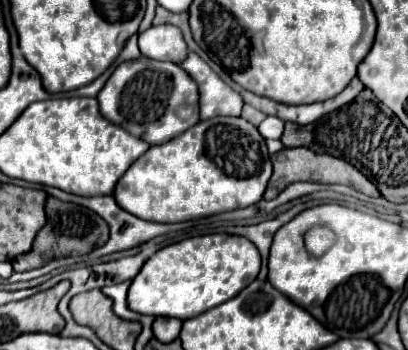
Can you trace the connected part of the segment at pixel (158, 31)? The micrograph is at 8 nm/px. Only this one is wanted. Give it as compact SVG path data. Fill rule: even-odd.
M152 25L138 35L138 47L144 57L158 61L180 63L188 55L182 31L174 25Z

